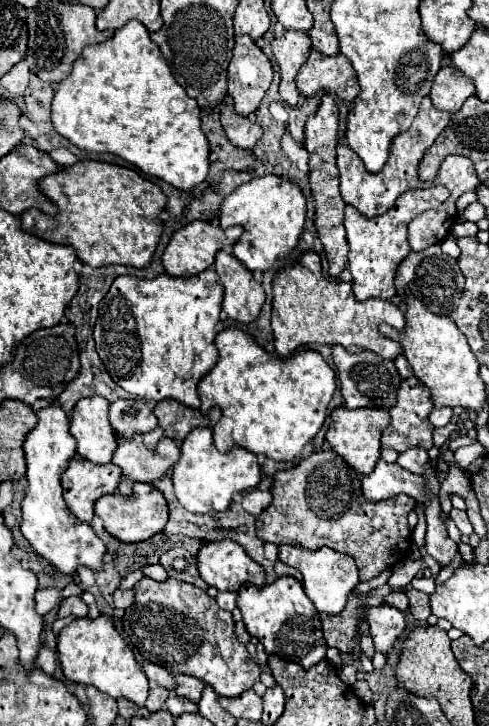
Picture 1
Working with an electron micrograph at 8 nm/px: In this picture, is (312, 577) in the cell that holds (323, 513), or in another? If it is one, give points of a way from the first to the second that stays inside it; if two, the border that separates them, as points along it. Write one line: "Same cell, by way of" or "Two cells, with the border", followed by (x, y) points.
Two cells, with the border (279, 547), (287, 545), (306, 548), (307, 550), (316, 550), (328, 546), (329, 548), (337, 549), (339, 552), (350, 554), (359, 569), (360, 581)

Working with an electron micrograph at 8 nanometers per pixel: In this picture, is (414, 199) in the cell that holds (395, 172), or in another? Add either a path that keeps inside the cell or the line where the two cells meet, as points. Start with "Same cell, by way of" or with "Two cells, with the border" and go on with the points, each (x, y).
Two cells, with the border (354, 208), (367, 218), (376, 218), (390, 210), (394, 206), (395, 200), (401, 194), (409, 190), (425, 189), (433, 184)

